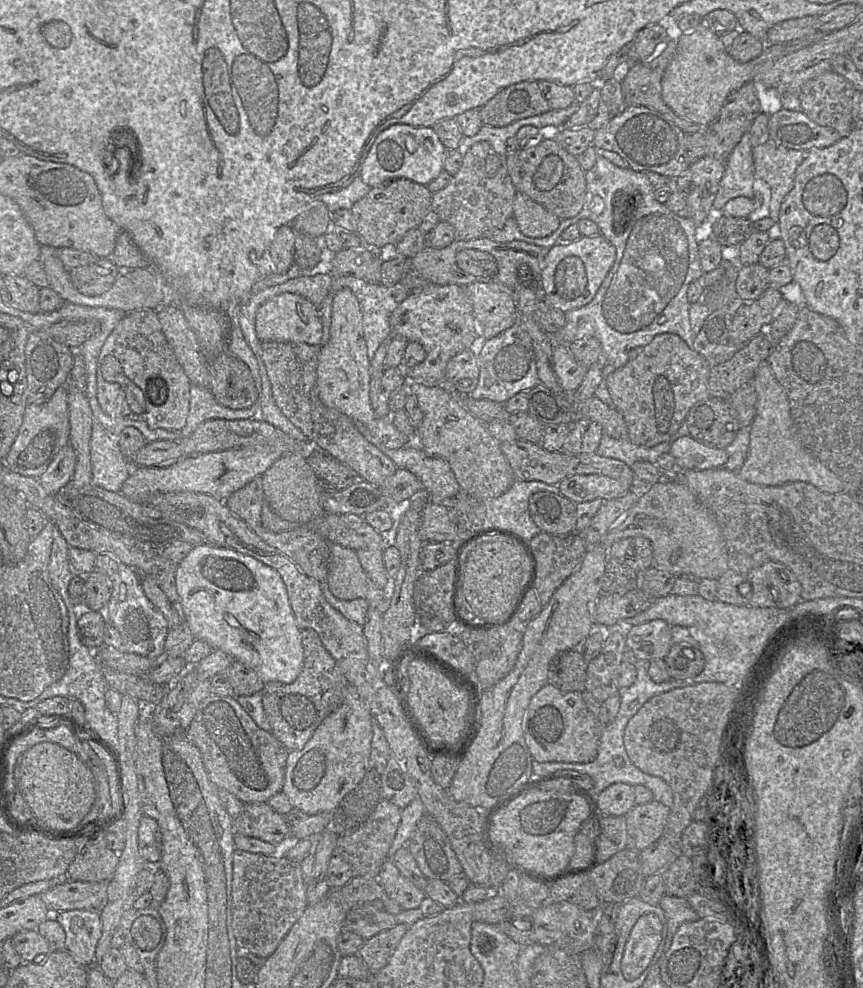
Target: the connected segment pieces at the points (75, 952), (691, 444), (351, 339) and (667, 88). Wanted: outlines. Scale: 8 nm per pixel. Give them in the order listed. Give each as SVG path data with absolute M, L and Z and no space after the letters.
M69 910L51 916L55 916L56 920L65 931L65 950L83 966L95 966L96 948L102 935L102 921L100 912Z
M690 435L675 440L669 453L683 470L705 470L725 465L728 454L725 449L713 448L699 443Z
M349 288L333 297L330 338L321 347L317 367L317 392L321 402L347 415L353 422L369 424L376 419L370 401L371 361L363 330L358 299Z
M705 23L682 33L675 32L677 49L661 81L663 101L683 119L707 127L718 118L726 98L733 91L752 81L758 72L768 69L775 60L818 42L825 34L816 31L798 39L766 45L758 57L738 62L724 47L720 36Z

